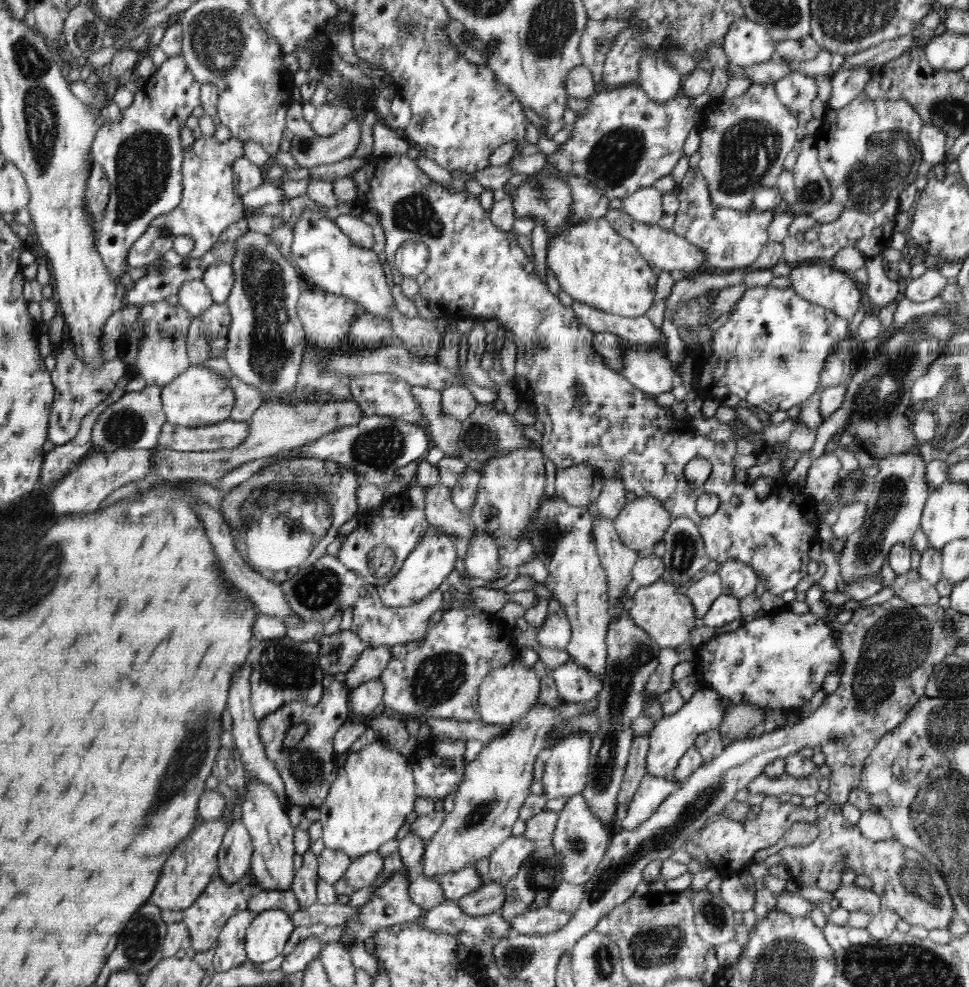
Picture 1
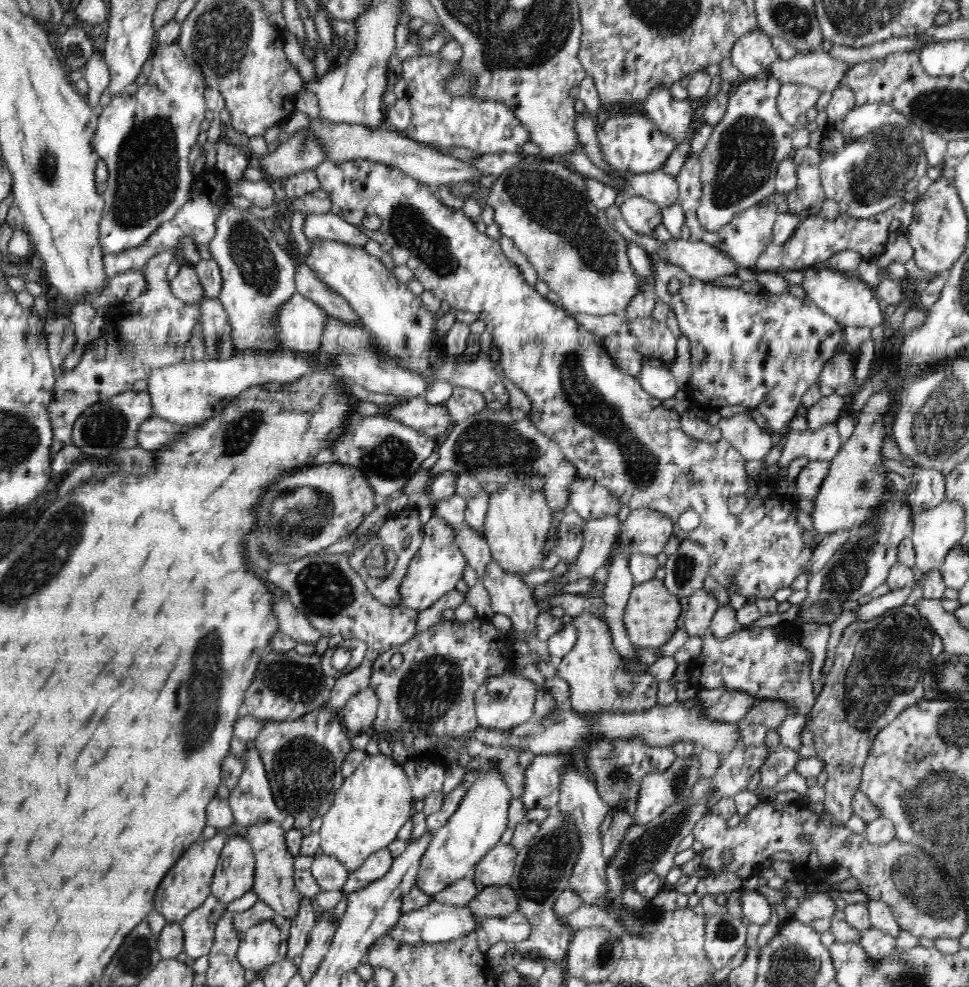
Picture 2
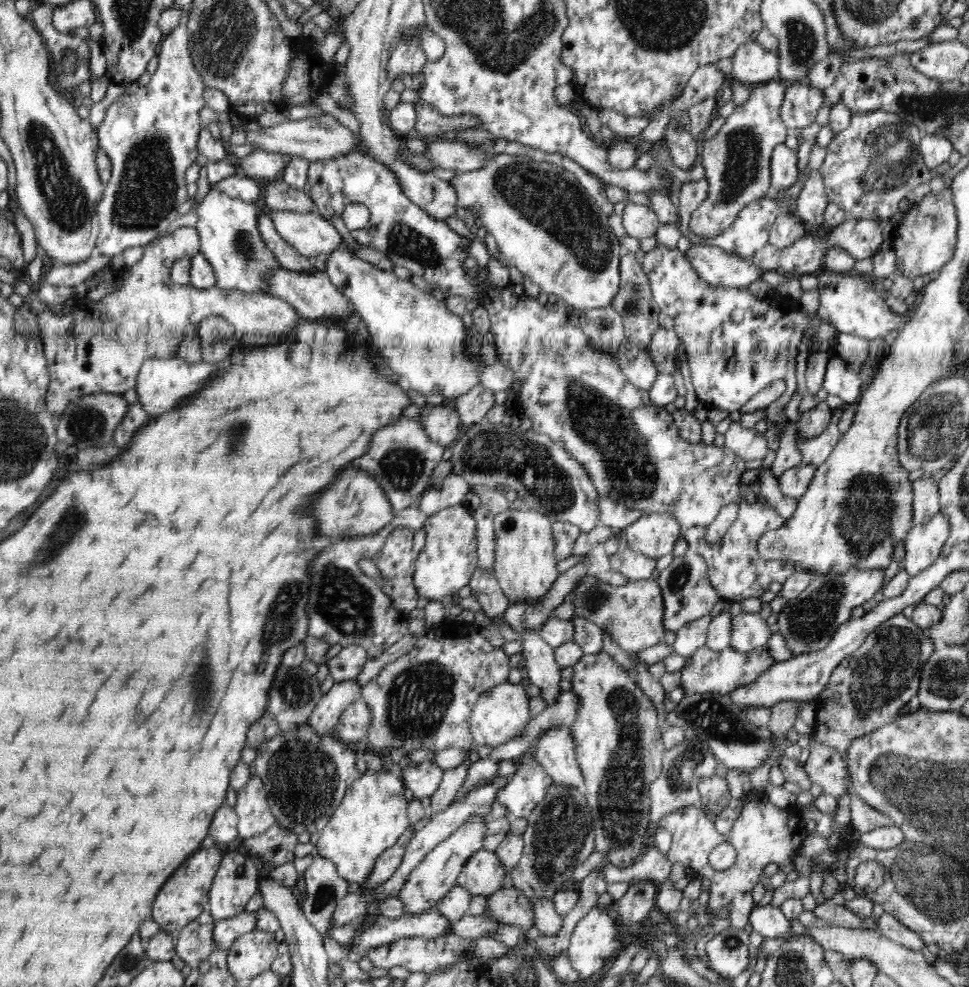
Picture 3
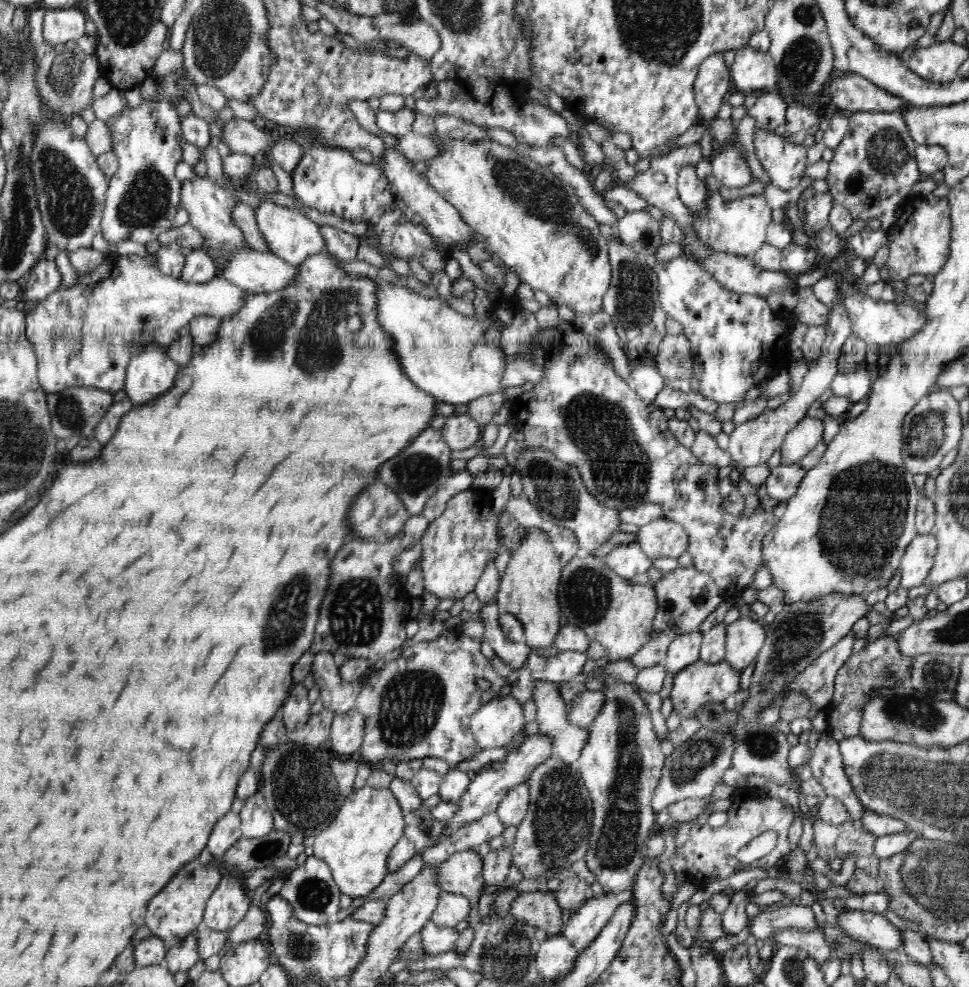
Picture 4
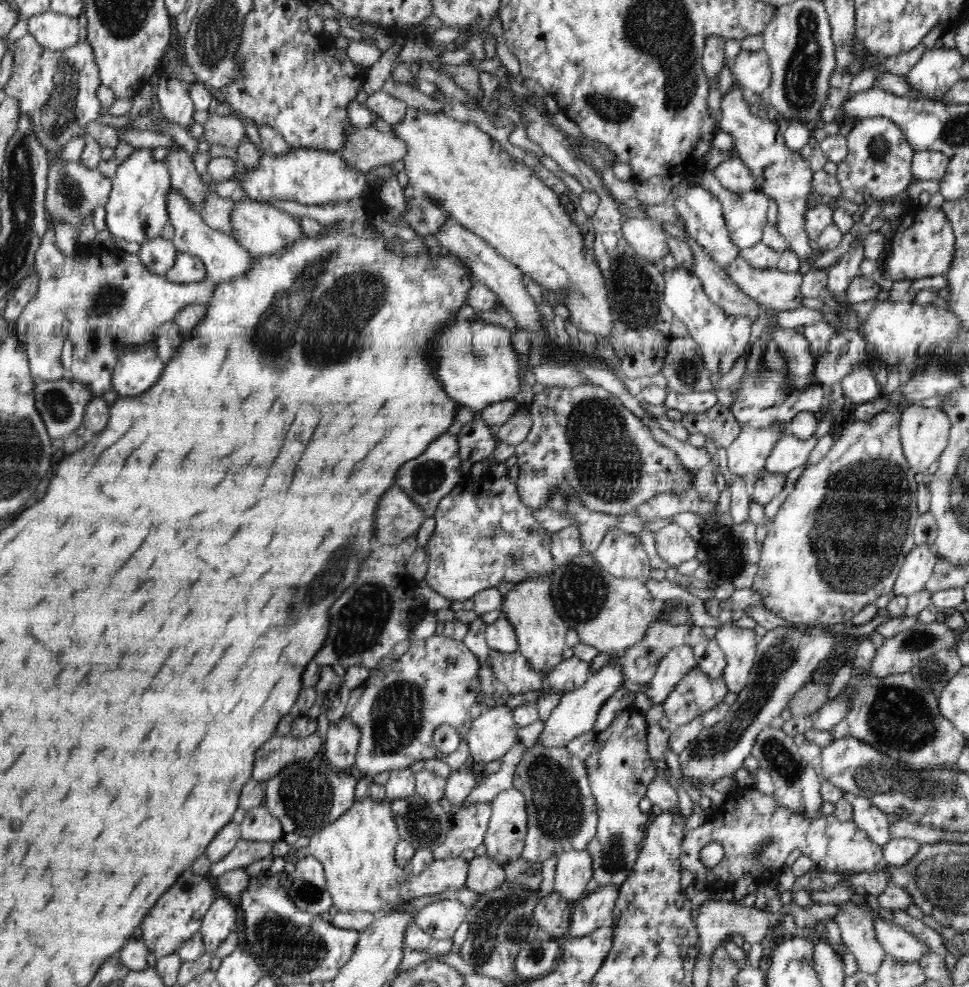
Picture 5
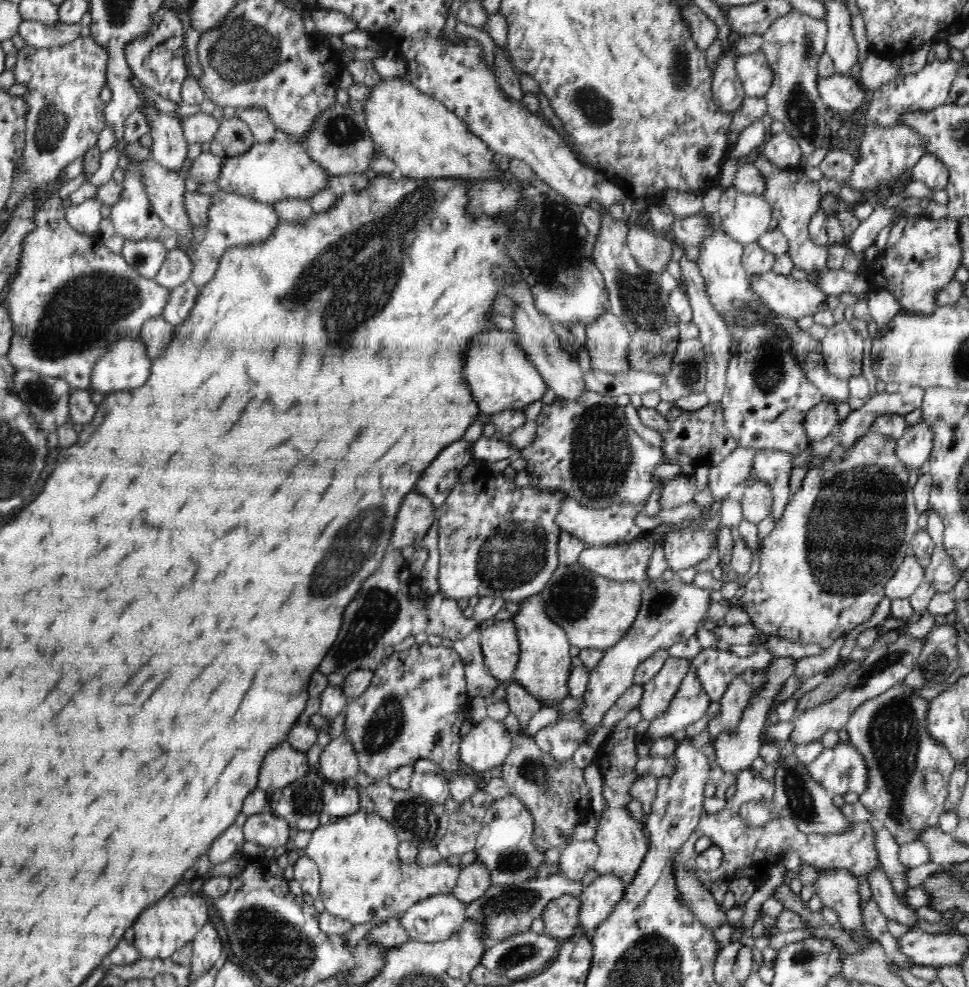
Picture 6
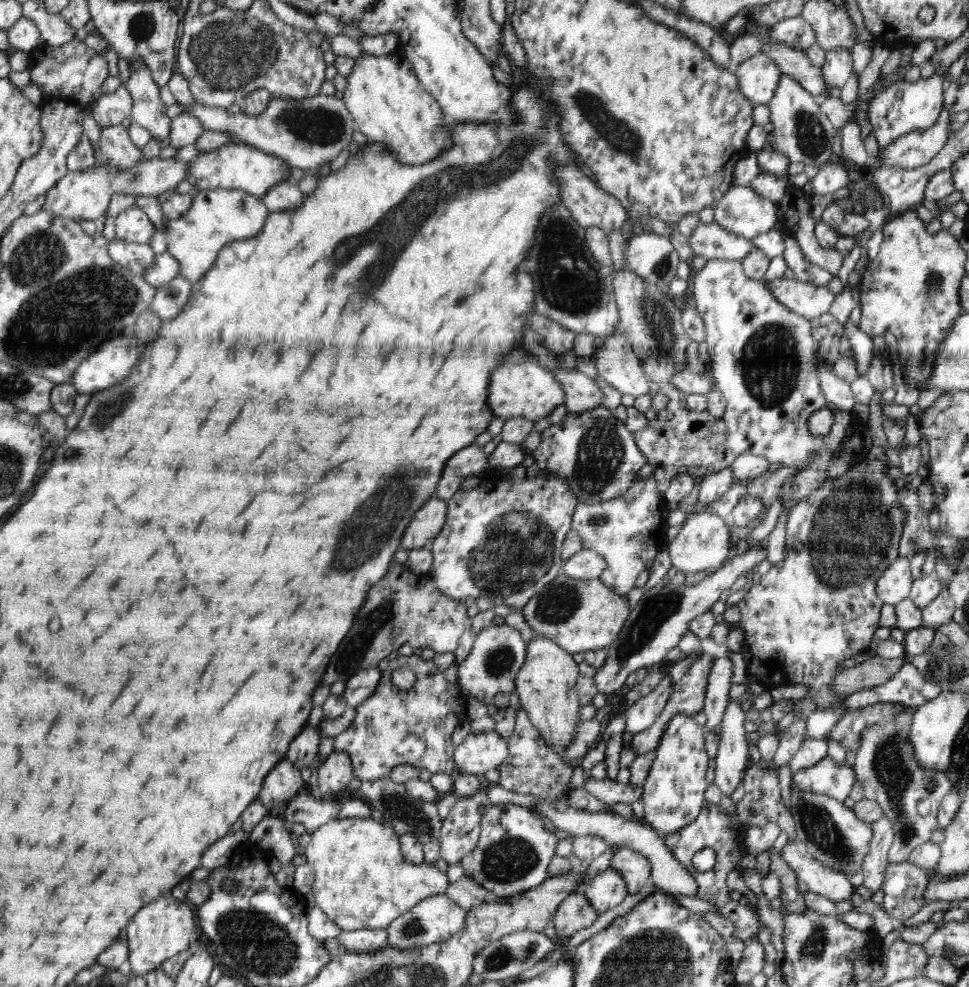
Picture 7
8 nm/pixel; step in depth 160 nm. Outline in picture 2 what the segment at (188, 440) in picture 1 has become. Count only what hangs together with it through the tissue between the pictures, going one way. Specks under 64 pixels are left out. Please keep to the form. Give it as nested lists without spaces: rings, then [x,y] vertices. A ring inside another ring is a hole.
[[[150,415],[137,428],[136,442],[144,450],[154,452],[164,445],[169,445],[183,431],[184,425],[174,424],[166,419]]]

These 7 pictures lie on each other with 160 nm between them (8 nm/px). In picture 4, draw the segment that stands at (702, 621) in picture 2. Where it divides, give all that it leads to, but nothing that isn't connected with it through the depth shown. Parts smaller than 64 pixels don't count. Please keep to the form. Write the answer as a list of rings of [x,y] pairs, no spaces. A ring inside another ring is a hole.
[[[696,630],[692,633],[678,636],[667,649],[667,657],[663,662],[665,672],[678,674],[686,666],[699,659],[702,644],[702,633]]]

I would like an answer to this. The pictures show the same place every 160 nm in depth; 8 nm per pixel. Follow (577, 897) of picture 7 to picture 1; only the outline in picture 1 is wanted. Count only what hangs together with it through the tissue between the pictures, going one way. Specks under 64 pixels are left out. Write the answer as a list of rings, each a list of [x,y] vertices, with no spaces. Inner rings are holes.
[[[492,882],[458,898],[456,903],[470,916],[494,915],[504,904],[504,884]]]

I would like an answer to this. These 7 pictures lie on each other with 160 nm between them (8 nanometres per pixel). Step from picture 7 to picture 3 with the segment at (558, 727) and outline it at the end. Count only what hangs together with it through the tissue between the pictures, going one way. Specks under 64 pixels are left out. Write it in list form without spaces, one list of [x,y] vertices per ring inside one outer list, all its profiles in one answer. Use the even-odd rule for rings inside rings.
[[[526,506],[495,516],[495,576],[510,605],[540,600],[559,578],[552,524],[548,517]]]

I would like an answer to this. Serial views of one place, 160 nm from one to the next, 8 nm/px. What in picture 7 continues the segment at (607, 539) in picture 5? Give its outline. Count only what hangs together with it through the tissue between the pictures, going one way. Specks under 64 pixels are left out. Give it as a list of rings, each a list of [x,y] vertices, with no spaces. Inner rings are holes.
[[[589,549],[576,552],[572,558],[568,558],[565,563],[562,563],[564,575],[576,580],[599,579],[604,568],[608,568],[606,560]]]

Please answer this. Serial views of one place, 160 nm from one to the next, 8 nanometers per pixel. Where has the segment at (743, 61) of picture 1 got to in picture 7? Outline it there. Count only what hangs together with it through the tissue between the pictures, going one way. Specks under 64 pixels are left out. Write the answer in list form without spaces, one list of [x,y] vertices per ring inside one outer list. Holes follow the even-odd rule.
[[[758,52],[736,68],[734,74],[747,100],[764,105],[772,101],[782,76],[777,66],[770,57]]]

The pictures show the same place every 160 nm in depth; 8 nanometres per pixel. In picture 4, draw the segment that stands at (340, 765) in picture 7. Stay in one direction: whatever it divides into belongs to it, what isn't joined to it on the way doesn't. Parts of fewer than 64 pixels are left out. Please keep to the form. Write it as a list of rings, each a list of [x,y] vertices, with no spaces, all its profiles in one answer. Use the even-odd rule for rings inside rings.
[[[355,707],[344,714],[335,715],[326,745],[336,755],[350,756],[361,747],[365,735],[364,727],[364,717]]]

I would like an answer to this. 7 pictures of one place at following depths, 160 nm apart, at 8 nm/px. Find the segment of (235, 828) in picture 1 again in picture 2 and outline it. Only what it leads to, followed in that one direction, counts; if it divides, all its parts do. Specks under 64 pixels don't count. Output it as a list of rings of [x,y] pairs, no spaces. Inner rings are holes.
[[[230,837],[224,844],[211,884],[211,894],[224,904],[253,889],[255,856],[244,837]]]

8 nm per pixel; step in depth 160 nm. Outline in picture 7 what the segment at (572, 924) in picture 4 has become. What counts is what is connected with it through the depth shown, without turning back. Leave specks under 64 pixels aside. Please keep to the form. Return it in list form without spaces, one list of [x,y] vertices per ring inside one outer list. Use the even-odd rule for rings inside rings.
[[[612,868],[604,869],[593,876],[580,890],[598,914],[616,908],[629,894],[624,877]]]

